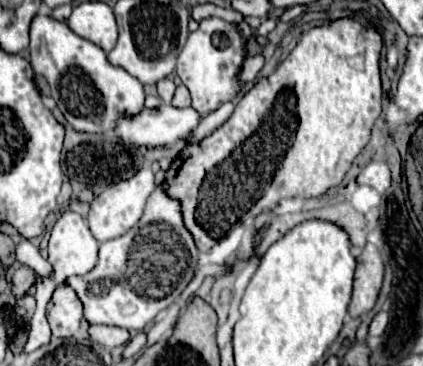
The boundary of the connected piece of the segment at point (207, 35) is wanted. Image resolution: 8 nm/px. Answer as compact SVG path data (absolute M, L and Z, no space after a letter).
M206 18L200 22L196 32L190 32L184 50L178 56L176 74L182 78L184 86L192 94L192 108L206 116L216 110L226 100L234 100L240 92L240 84L236 84L236 76L246 58L246 42L240 36L236 24L228 24L220 18Z

